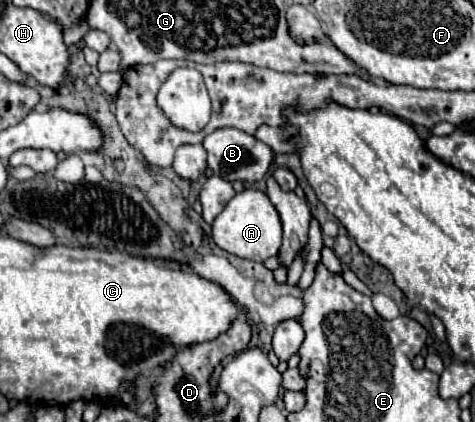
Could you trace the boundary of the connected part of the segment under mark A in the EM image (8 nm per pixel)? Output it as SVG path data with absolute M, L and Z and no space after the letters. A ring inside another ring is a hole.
M244 189L236 193L224 211L214 219L212 223L212 239L214 243L242 259L264 263L268 257L276 255L282 245L282 223L278 217L278 211L270 203L268 195L258 189Z

